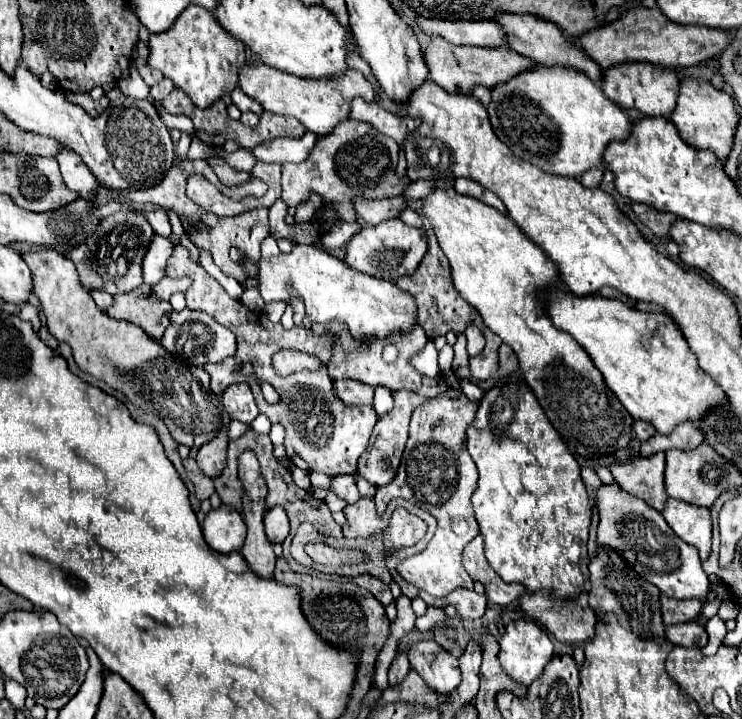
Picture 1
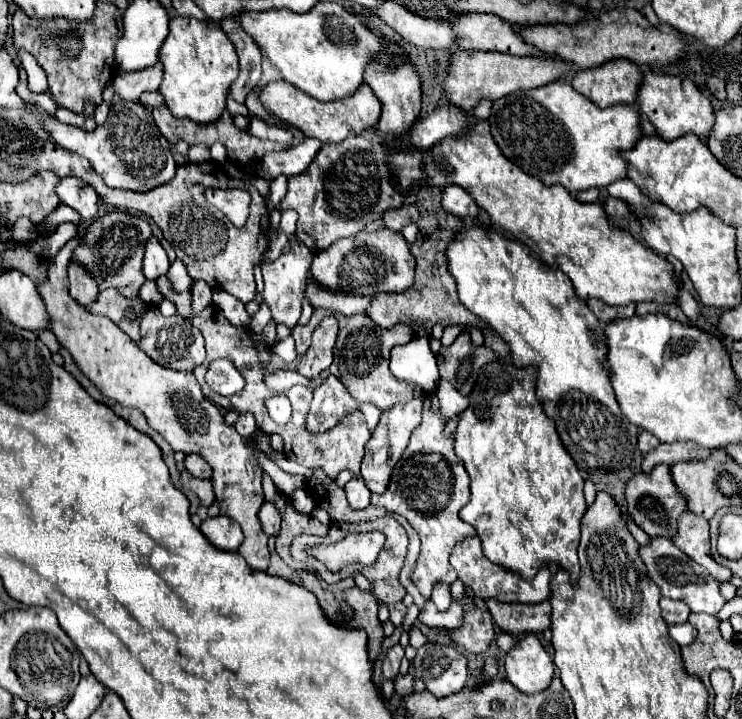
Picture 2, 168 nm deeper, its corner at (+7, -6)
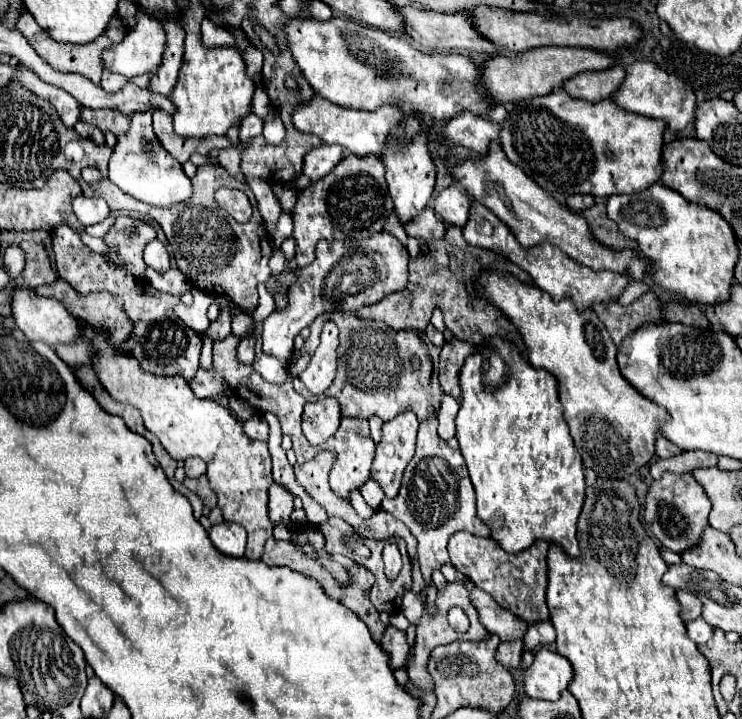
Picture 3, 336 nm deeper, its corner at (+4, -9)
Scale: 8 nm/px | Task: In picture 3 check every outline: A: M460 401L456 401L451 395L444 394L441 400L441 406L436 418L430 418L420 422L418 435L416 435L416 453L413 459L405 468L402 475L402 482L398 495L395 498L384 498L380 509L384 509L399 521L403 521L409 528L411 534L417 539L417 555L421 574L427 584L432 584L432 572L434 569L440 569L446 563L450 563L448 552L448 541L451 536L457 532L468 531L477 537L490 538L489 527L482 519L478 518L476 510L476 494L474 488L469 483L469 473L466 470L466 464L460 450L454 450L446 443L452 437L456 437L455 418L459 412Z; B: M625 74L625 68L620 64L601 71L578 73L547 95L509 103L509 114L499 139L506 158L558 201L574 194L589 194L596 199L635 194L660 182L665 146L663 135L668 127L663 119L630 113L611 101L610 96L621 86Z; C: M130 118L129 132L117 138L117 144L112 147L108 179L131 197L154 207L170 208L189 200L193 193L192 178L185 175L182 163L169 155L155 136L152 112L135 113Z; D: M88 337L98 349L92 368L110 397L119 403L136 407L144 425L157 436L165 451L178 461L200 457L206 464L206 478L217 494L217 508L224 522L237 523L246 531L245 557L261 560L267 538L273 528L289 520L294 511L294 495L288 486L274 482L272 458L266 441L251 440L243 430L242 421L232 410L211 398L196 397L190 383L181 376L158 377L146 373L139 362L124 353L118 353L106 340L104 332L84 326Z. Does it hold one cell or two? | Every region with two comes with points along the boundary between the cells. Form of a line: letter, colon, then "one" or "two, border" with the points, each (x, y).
A: two, border (436, 417), (437, 433), (445, 442)
B: two, border (560, 88), (572, 98), (589, 100), (591, 102), (609, 98)
C: one
D: two, border (273, 481), (267, 490), (267, 511), (268, 517), (275, 525)

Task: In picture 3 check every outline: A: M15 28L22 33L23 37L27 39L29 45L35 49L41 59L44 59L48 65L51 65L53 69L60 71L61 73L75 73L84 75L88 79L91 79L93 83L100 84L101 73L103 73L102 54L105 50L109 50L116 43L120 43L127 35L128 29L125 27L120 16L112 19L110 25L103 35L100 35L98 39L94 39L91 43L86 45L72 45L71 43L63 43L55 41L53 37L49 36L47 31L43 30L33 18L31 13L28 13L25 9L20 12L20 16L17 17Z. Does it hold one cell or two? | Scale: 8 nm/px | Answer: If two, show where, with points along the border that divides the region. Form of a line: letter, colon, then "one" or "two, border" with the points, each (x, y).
A: one

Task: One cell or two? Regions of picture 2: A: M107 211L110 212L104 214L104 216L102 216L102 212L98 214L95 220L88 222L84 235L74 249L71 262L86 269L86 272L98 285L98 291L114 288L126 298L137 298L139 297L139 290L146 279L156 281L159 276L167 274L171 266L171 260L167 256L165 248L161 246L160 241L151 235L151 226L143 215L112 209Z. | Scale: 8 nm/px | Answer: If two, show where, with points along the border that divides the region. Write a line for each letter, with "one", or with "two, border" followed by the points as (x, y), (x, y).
A: two, border (151, 235), (145, 241), (141, 265), (141, 272), (147, 278)

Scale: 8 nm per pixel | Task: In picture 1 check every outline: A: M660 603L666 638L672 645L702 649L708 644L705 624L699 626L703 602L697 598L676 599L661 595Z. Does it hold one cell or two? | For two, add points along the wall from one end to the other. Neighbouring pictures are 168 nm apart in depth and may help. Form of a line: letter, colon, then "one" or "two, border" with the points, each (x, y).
A: two, border (698, 620), (692, 619), (666, 627)

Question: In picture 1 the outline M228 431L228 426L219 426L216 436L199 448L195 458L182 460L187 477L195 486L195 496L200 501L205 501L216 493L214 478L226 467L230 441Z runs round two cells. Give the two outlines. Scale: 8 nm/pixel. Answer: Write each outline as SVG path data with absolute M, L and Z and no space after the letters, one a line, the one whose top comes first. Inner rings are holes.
M219 426L216 436L210 442L203 444L195 457L199 468L201 468L206 476L210 476L211 479L219 476L226 467L230 441L228 431L228 426Z
M185 458L182 460L183 467L186 470L187 477L192 482L195 489L195 496L200 501L207 500L210 496L216 493L214 487L214 479L210 476L206 476L204 472L199 468L195 458Z

